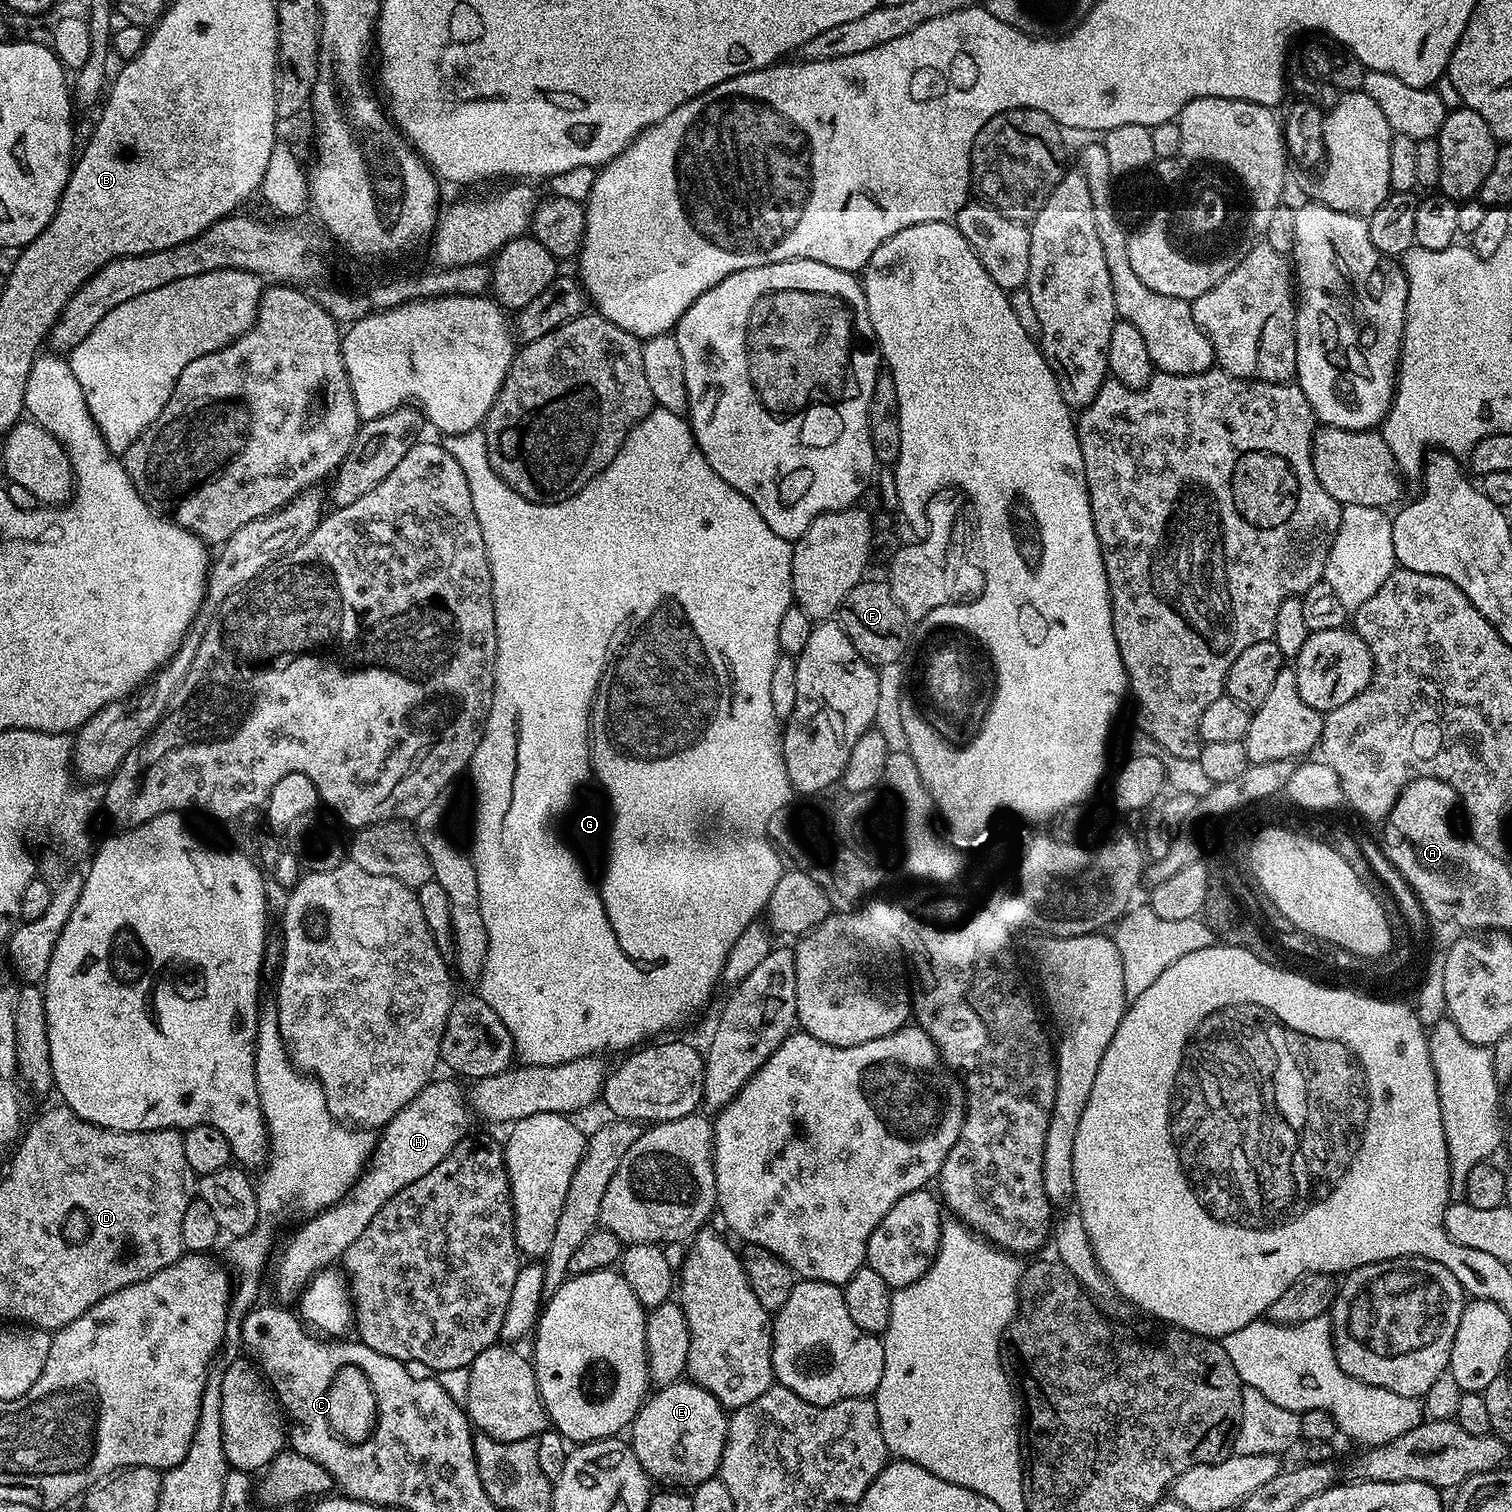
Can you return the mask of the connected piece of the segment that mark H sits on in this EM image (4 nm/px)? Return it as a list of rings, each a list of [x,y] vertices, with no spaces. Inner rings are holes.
[[[440,1079],[429,1082],[401,1112],[394,1114],[389,1124],[384,1125],[376,1147],[372,1149],[372,1158],[368,1161],[367,1169],[361,1172],[360,1179],[353,1184],[351,1190],[338,1203],[331,1204],[326,1210],[307,1217],[301,1223],[304,1225],[293,1234],[292,1241],[281,1254],[280,1265],[276,1268],[276,1296],[280,1299],[277,1301],[299,1301],[300,1293],[311,1282],[313,1276],[335,1265],[343,1257],[350,1242],[354,1242],[354,1238],[358,1238],[358,1234],[362,1234],[362,1230],[370,1226],[370,1218],[374,1218],[374,1214],[378,1214],[378,1210],[382,1210],[382,1206],[386,1206],[386,1202],[390,1202],[390,1198],[394,1198],[398,1190],[410,1186],[410,1182],[418,1182],[422,1174],[430,1174],[430,1170],[434,1170],[434,1166],[438,1166],[438,1162],[442,1162],[442,1158],[446,1158],[454,1150],[454,1146],[458,1146],[458,1142],[469,1135],[468,1127],[471,1126],[472,1120],[474,1121],[474,1116],[470,1111],[465,1089],[463,1092],[454,1081]]]

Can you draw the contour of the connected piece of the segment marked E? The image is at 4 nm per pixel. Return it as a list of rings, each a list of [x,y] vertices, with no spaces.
[[[687,1378],[653,1391],[630,1425],[632,1449],[649,1481],[672,1490],[691,1490],[713,1479],[720,1471],[728,1417],[714,1394]]]

